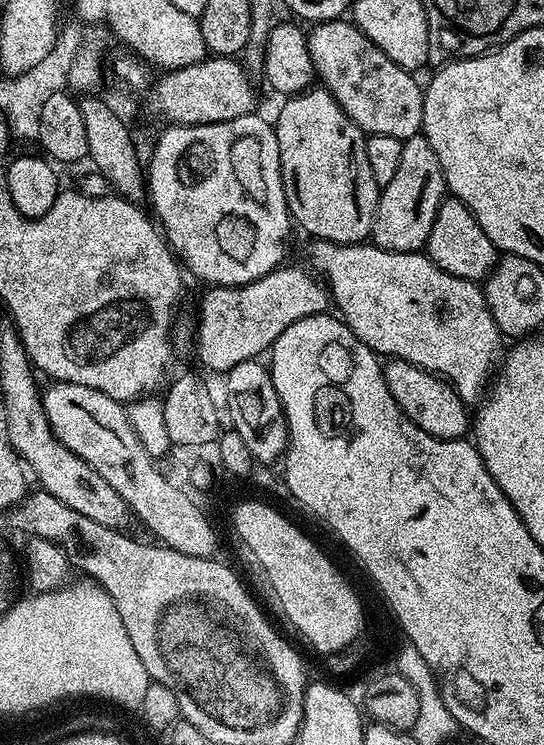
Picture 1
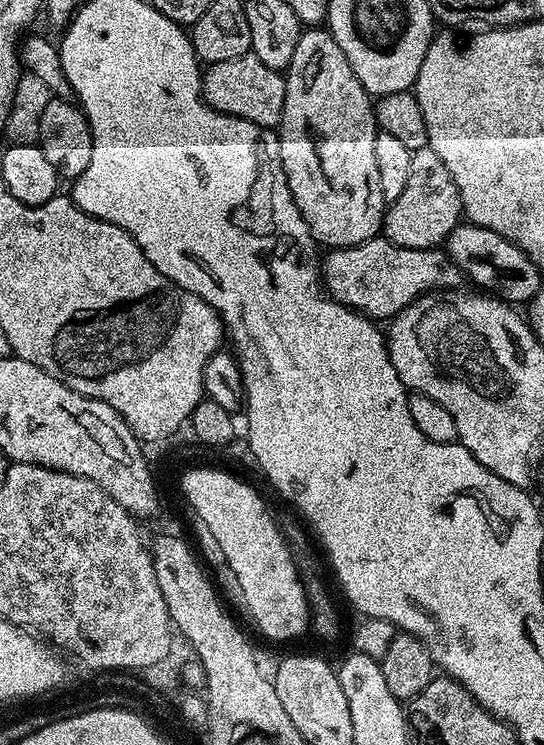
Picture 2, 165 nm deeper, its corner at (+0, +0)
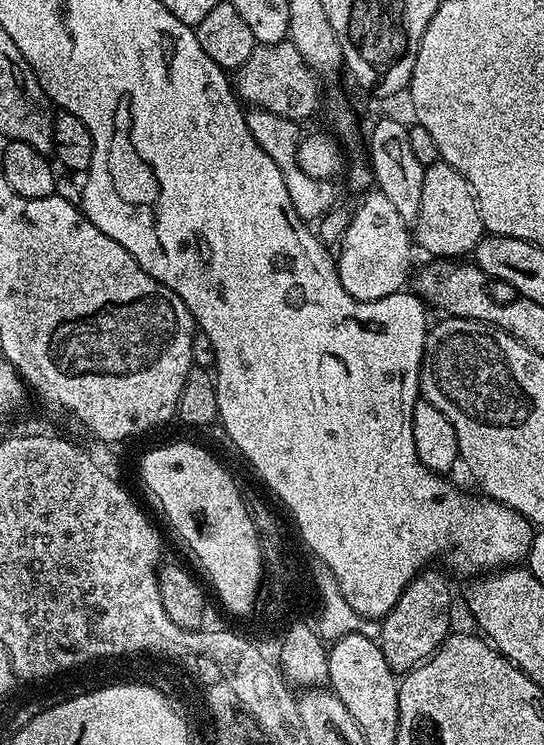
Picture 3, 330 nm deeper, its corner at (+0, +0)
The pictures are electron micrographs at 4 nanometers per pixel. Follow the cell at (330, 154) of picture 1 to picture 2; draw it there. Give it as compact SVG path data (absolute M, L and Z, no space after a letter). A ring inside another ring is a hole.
M308 26L301 31L294 58L290 58L286 69L284 85L286 102L278 125L280 157L290 194L317 245L328 250L349 248L381 235L386 205L382 185L378 183L378 161L374 159L374 138L378 131L374 100L362 82L358 82L354 70L350 70L342 46L334 42L327 27Z

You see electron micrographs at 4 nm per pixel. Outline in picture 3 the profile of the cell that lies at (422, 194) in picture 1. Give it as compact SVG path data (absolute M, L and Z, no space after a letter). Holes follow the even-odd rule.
M443 162L429 164L422 178L422 203L418 206L418 218L414 222L414 240L421 244L432 258L464 258L475 253L478 242L486 235L476 195L454 166Z

